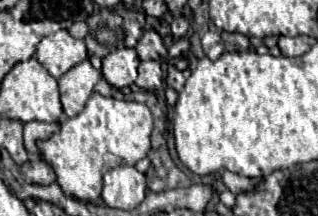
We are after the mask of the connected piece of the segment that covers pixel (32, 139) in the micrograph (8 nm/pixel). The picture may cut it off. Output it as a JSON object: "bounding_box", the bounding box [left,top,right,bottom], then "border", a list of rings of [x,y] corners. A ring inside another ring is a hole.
{"bounding_box":[24,121,60,155],"border":[[[42,121],[24,123],[24,147],[26,147],[26,151],[40,155],[40,149],[36,147],[36,143],[48,139],[56,131],[60,131],[58,123],[42,123]]]}

